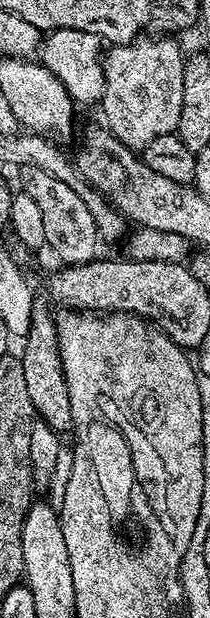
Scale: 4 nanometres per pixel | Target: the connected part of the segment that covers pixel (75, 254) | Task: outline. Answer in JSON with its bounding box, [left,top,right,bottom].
[22,168,101,266]

